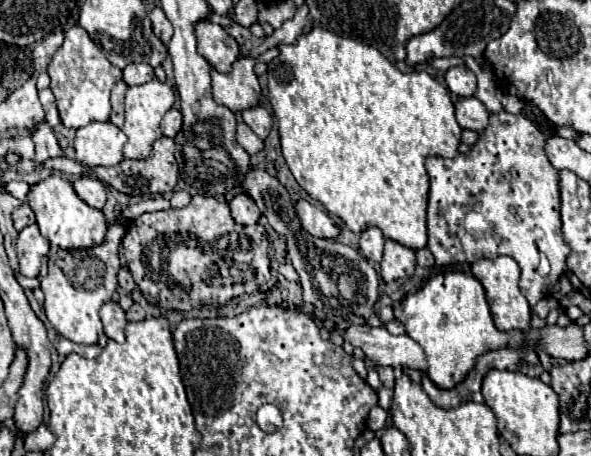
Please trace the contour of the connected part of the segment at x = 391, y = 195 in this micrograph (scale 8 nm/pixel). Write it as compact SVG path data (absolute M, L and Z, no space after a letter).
M313 28L307 34L301 34L295 44L277 44L279 56L273 58L267 64L267 78L269 78L269 102L273 108L273 115L278 123L278 132L281 136L281 148L283 148L283 158L295 176L297 184L317 202L325 206L329 214L339 216L349 230L353 232L363 232L369 226L377 226L385 238L391 238L403 246L409 246L413 250L419 250L427 244L427 220L425 220L425 210L427 210L427 194L429 194L429 176L425 170L425 158L427 156L457 156L457 146L461 138L461 126L455 120L453 112L453 102L449 96L449 90L441 86L435 78L431 78L427 72L413 72L405 74L395 68L393 62L389 62L377 48L363 44L353 38L345 38L339 34L333 34L325 28Z

